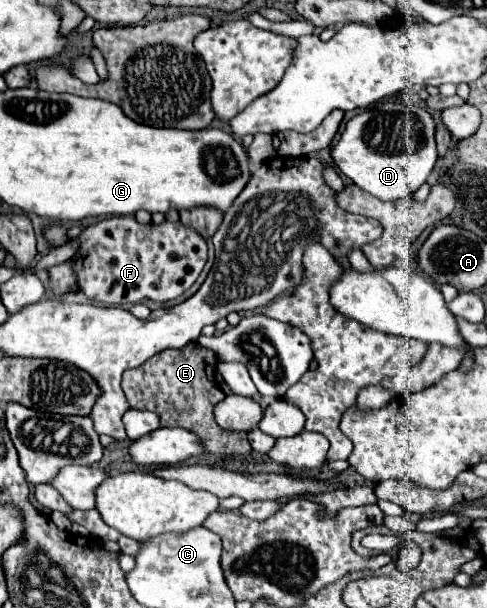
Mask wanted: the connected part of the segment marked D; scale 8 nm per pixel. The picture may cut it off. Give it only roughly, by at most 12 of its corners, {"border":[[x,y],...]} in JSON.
{"border":[[382,102],[346,124],[332,160],[380,200],[436,164],[426,108]]}

